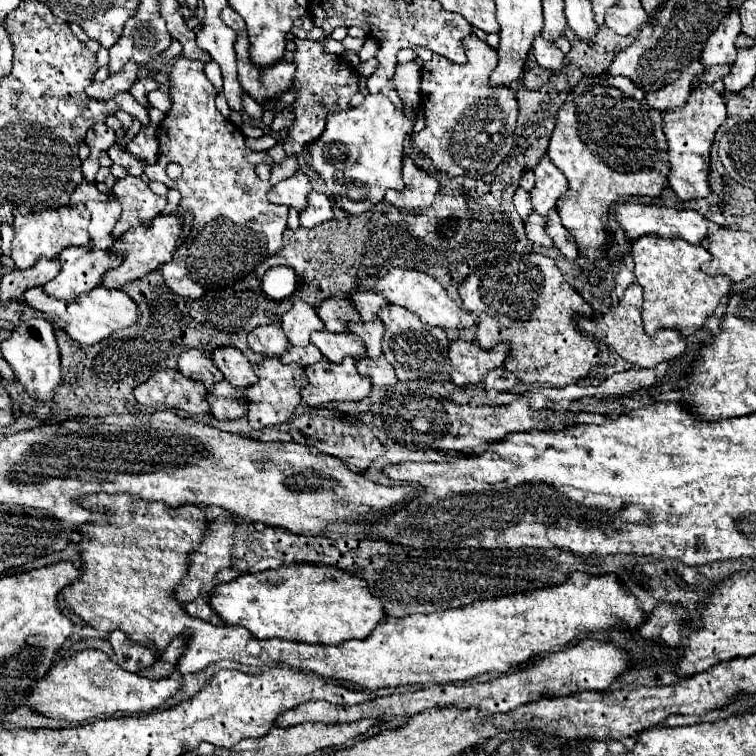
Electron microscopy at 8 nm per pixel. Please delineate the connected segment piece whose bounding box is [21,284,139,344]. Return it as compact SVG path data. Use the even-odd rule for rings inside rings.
M99 284L91 292L79 294L73 302L51 298L51 296L45 294L45 290L41 286L33 286L33 288L27 288L27 292L23 294L21 302L27 304L29 308L37 310L37 312L47 314L53 320L55 326L59 326L61 330L65 330L79 344L95 344L95 342L101 342L111 332L121 330L121 328L127 328L127 326L135 324L135 320L139 318L137 304L133 304L133 300L123 290L109 290L103 284Z

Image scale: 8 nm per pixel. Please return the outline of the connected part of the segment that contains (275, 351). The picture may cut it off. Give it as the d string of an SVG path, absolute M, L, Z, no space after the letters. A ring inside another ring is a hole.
M257 326L251 336L253 338L247 338L251 350L263 356L281 356L289 348L279 326Z

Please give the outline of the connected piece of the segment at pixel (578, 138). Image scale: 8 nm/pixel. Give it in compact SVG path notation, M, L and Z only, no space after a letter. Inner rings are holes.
M593 74L583 76L583 80L571 90L565 104L557 110L555 128L549 142L549 158L551 162L565 174L567 192L559 198L557 214L561 224L575 236L579 252L587 260L597 260L607 248L607 212L619 200L629 196L651 196L657 198L661 190L667 186L669 172L669 156L667 156L667 140L661 130L663 114L651 108L645 100L645 92L637 88L625 76L611 74Z

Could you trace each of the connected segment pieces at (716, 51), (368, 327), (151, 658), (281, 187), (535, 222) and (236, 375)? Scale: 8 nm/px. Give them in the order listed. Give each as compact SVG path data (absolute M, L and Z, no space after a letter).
M737 12L727 14L717 30L705 42L701 60L705 68L715 64L733 64L737 58L737 36L741 34L741 18Z
M373 318L371 322L349 322L349 330L363 338L369 358L379 358L383 340L383 322L379 318Z
M111 632L109 642L115 650L115 662L127 672L139 672L155 662L157 650L155 644L135 644L123 632Z
M297 170L291 178L275 184L267 192L267 198L273 204L285 204L285 206L295 208L295 210L301 212L307 206L307 192L309 190L311 190L311 182L309 182L307 174Z
M531 212L527 218L523 218L527 238L537 246L553 246L553 240L545 232L545 218L537 212Z
M219 346L211 354L215 366L223 372L223 376L237 388L255 384L257 376L253 370L253 364L249 364L247 356L235 348L235 346Z

